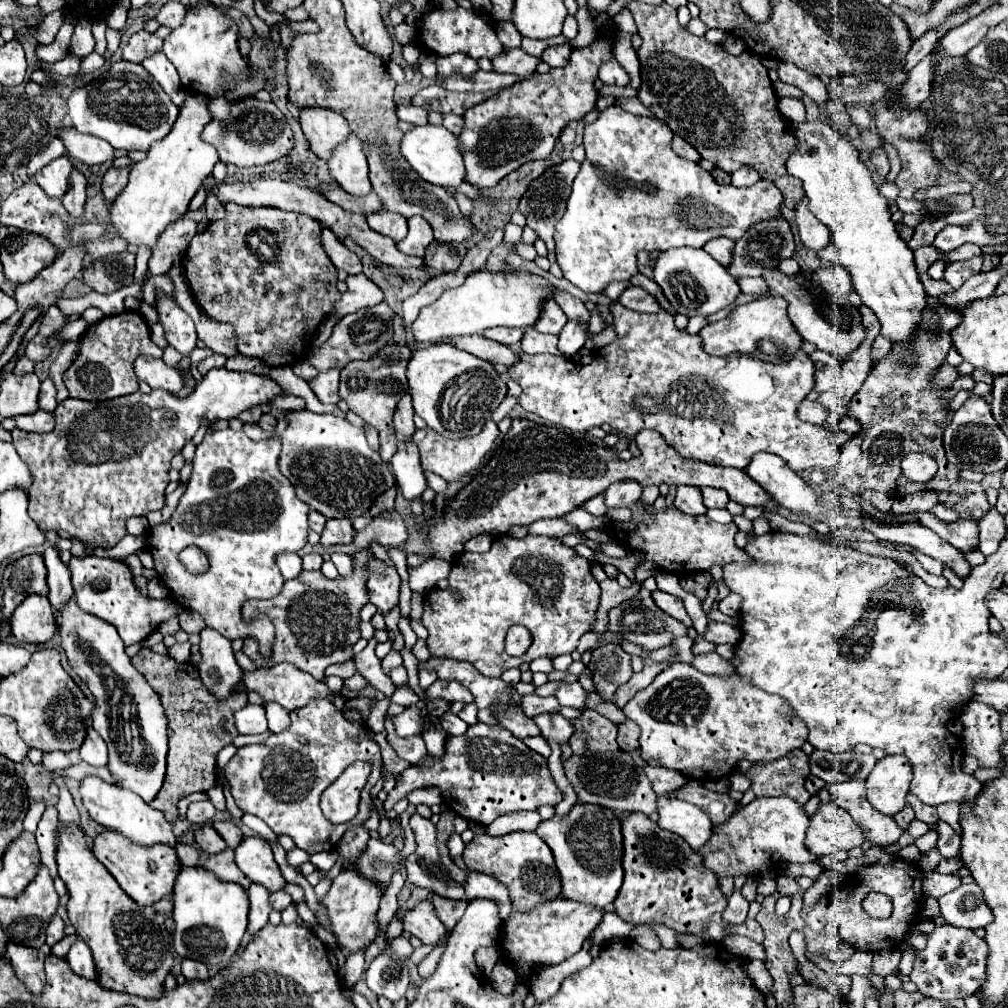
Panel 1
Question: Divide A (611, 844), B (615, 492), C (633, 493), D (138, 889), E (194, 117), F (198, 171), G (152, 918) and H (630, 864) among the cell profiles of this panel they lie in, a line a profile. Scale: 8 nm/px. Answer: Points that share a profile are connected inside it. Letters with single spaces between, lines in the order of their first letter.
A
B C
D
E F
G
H

